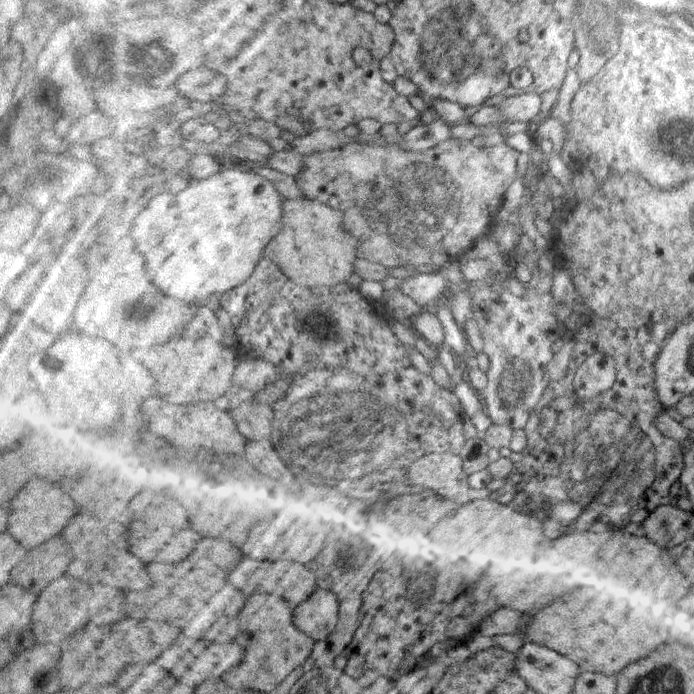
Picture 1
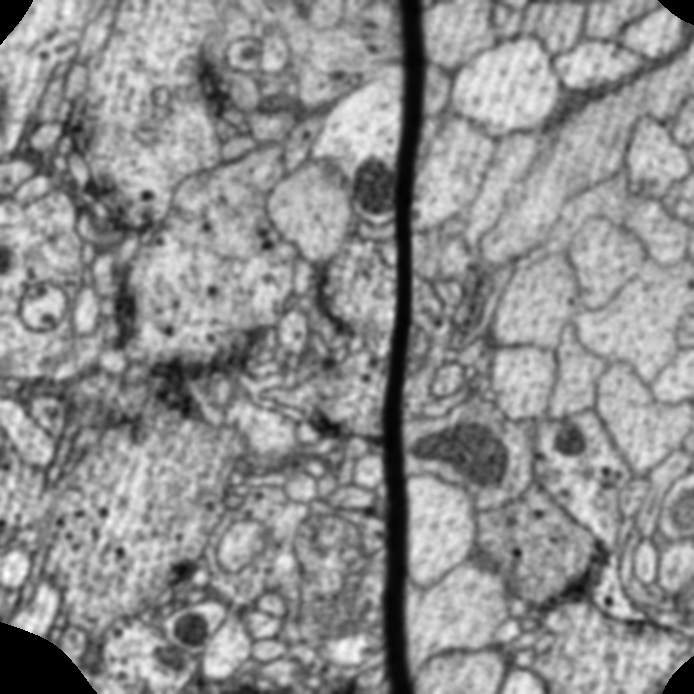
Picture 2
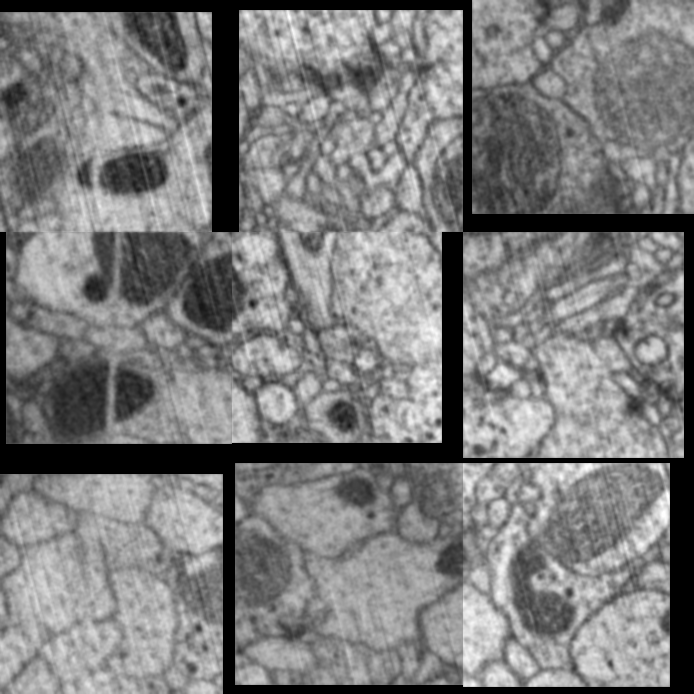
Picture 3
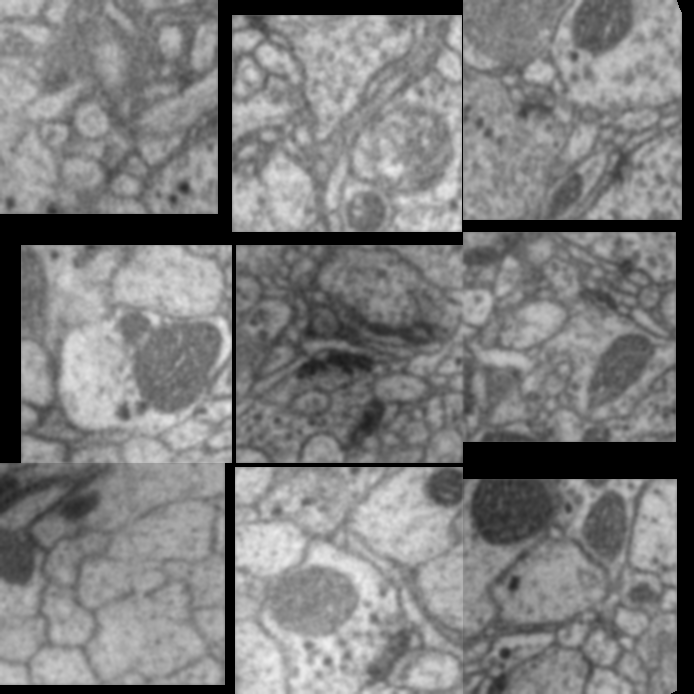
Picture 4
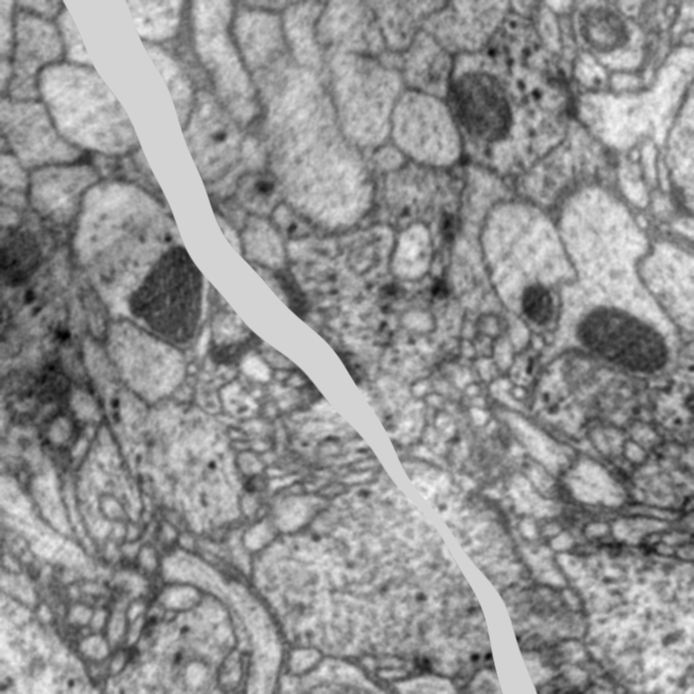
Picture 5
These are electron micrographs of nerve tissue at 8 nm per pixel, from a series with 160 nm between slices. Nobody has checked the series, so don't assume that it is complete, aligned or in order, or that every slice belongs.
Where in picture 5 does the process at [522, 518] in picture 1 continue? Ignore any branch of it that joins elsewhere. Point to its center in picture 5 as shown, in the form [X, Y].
[524, 256]

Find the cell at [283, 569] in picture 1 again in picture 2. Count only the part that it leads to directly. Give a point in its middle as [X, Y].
[575, 389]

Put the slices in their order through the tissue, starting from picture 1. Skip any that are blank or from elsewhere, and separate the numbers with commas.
1, 2, 5, 4, 3

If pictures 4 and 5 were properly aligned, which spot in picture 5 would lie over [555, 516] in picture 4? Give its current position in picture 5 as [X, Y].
[658, 343]

